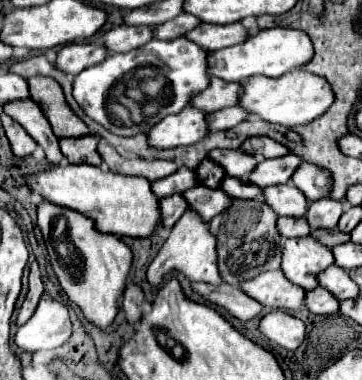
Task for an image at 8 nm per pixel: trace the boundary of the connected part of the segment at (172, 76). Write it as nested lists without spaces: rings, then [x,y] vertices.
[[[183,37],[173,41],[151,39],[139,49],[109,55],[101,63],[81,71],[73,79],[73,97],[107,131],[131,137],[147,133],[163,117],[179,113],[207,85],[209,75],[205,75],[205,51],[201,47],[193,47]]]

